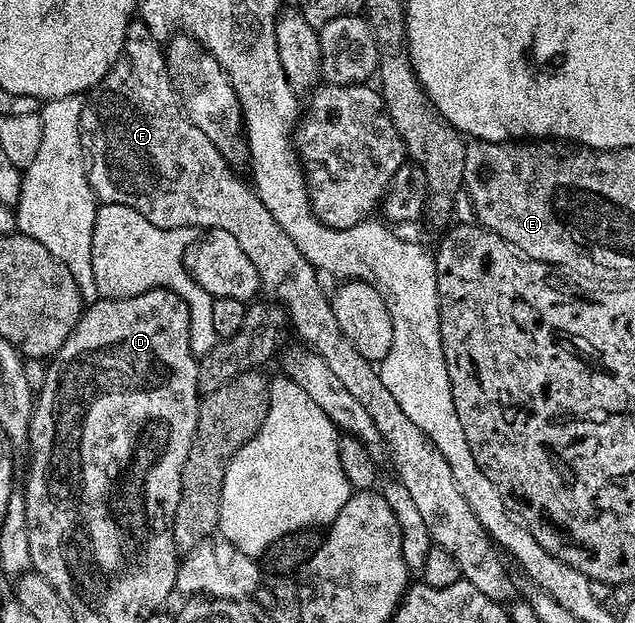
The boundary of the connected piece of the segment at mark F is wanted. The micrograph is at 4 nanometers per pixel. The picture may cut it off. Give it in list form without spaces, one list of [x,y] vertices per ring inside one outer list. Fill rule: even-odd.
[[[133,20],[127,25],[123,53],[115,61],[113,68],[109,68],[107,75],[82,99],[79,108],[79,145],[85,155],[87,179],[100,203],[125,204],[125,208],[141,212],[141,216],[145,216],[149,224],[157,224],[157,228],[193,226],[204,231],[224,230],[235,237],[237,244],[241,244],[241,252],[245,252],[253,268],[257,268],[262,293],[287,311],[290,325],[299,333],[298,341],[307,349],[317,352],[321,360],[329,364],[341,384],[345,384],[347,391],[361,403],[365,412],[369,412],[373,424],[377,424],[377,432],[381,432],[386,453],[389,458],[391,454],[391,462],[399,473],[396,474],[397,480],[405,484],[405,488],[409,488],[409,496],[421,511],[432,543],[445,548],[445,552],[449,552],[449,556],[457,560],[462,581],[473,584],[477,592],[485,592],[485,596],[495,602],[507,604],[515,594],[515,582],[507,571],[508,563],[483,530],[481,520],[477,520],[477,516],[473,514],[473,508],[469,508],[469,500],[461,496],[461,488],[457,488],[457,480],[453,480],[449,464],[445,464],[445,458],[441,456],[441,452],[437,452],[429,436],[425,436],[425,432],[417,428],[417,424],[413,424],[413,420],[409,420],[405,412],[401,412],[401,404],[397,404],[397,400],[393,400],[390,395],[389,388],[381,384],[376,363],[365,360],[365,356],[361,356],[361,352],[353,348],[353,340],[349,340],[349,336],[341,332],[341,324],[337,324],[337,316],[333,316],[328,291],[323,291],[323,286],[319,283],[320,275],[315,267],[309,264],[309,260],[305,260],[305,256],[301,256],[301,252],[297,252],[297,244],[293,244],[293,240],[285,236],[285,228],[281,228],[281,224],[277,224],[277,220],[269,216],[269,208],[261,204],[254,189],[235,175],[238,173],[231,163],[224,160],[223,153],[211,143],[209,136],[205,136],[205,132],[201,132],[197,124],[187,119],[167,71],[164,47],[141,20]]]

